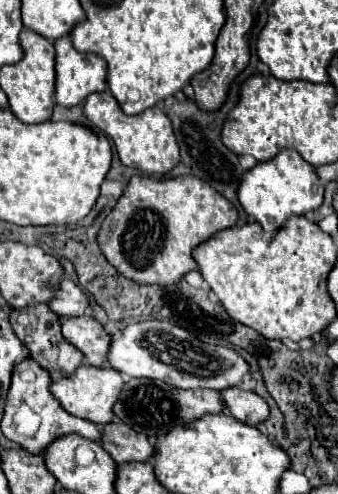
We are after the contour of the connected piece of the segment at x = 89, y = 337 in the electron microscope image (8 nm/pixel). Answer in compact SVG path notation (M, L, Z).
M89 316L61 318L63 336L85 354L85 362L91 366L107 364L107 350L111 348L111 334Z

